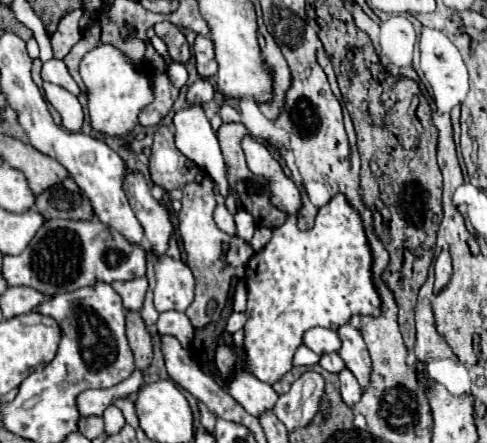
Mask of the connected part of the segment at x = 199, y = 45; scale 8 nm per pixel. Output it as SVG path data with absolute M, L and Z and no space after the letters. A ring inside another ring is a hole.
M198 35L196 43L194 43L194 57L196 57L196 69L202 77L216 77L218 73L218 65L214 59L214 49L212 49L212 41L208 37Z

